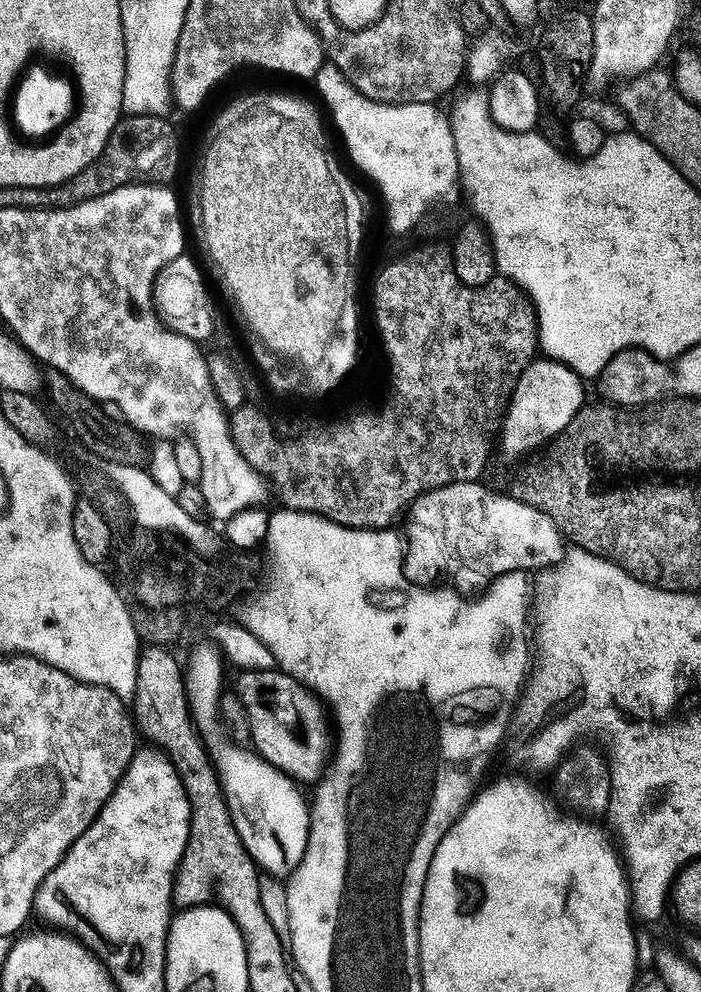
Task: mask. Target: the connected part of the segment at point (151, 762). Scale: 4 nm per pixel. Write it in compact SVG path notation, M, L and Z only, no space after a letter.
M160 750L137 751L120 780L120 787L108 799L100 816L78 838L74 849L80 856L100 856L104 868L61 868L60 865L44 879L38 893L38 904L49 920L49 925L76 924L75 935L87 950L104 948L108 945L118 950L123 943L140 943L145 951L155 954L165 949L170 917L174 908L166 906L173 899L173 881L177 869L184 860L184 851L192 829L192 807L184 785L178 782L176 765Z

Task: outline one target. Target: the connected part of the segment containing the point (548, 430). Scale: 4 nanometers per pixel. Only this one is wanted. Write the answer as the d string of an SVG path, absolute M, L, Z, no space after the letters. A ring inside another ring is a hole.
M547 358L533 360L531 366L522 374L512 395L512 403L509 404L502 421L499 451L501 448L512 462L539 453L540 448L552 437L552 433L568 423L571 415L586 407L584 387L585 381L560 361Z

